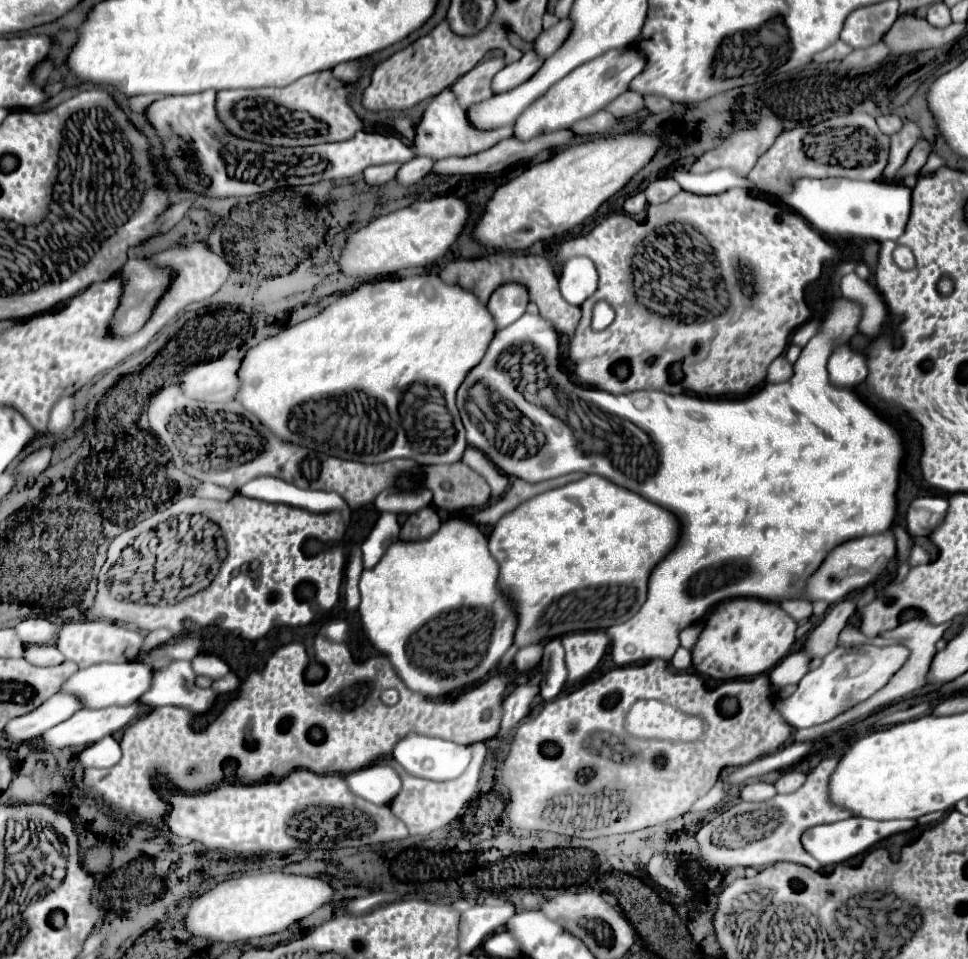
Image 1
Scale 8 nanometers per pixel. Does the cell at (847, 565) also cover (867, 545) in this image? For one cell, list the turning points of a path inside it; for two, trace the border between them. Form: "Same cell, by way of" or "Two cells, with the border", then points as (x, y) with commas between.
Same cell, by way of (843, 559)

